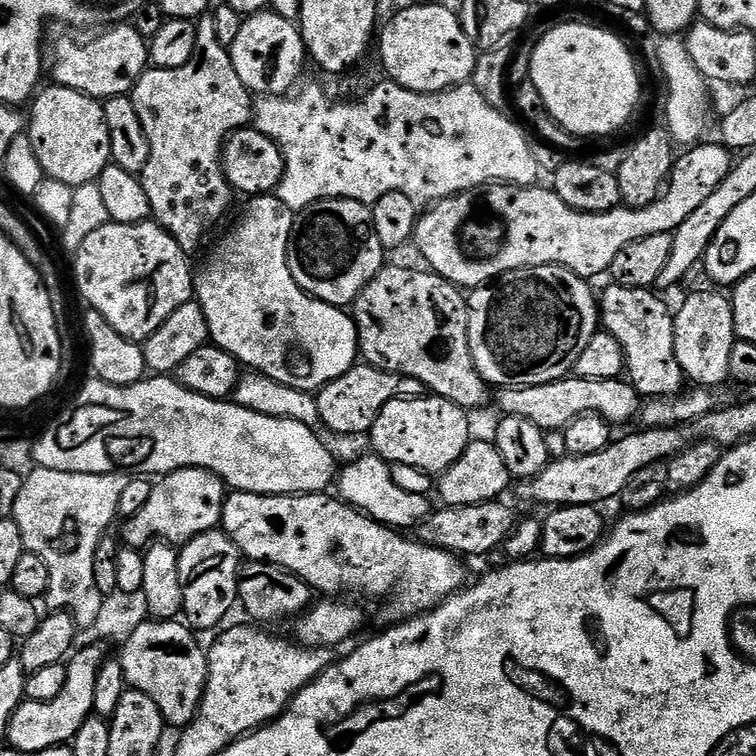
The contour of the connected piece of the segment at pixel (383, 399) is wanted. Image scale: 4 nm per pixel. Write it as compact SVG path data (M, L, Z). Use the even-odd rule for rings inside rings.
M357 362L353 364L350 370L346 370L346 374L342 374L342 378L334 378L334 382L330 382L326 387L319 389L315 393L316 405L318 406L318 414L320 415L321 425L332 432L337 432L340 436L360 436L371 433L376 414L382 410L382 406L386 406L386 402L391 400L417 400L426 395L426 389L422 382L418 382L409 376L400 376L397 372L386 372L383 368L376 368L372 364Z

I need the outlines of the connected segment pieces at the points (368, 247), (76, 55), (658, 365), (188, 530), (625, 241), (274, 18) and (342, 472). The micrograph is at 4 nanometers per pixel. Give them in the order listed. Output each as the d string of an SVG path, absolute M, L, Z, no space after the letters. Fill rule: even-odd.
M320 200L295 213L292 221L292 233L288 243L288 265L290 274L294 274L294 282L309 296L327 304L337 306L351 305L362 289L385 267L386 249L378 242L378 234L374 234L371 207L357 200Z
M125 22L115 26L105 27L97 31L93 40L79 40L76 36L60 36L56 44L47 45L46 52L52 55L52 76L57 85L70 90L78 90L82 94L91 96L93 100L105 101L115 96L126 96L140 81L140 76L150 67L148 59L149 41L144 40L138 30L132 28L131 23Z
M609 283L608 289L598 296L600 322L603 331L609 332L624 351L626 379L641 398L679 396L686 388L686 377L674 354L673 309L655 291L647 288L627 288Z
M179 468L159 477L152 485L150 499L138 514L127 517L123 543L129 548L147 549L163 542L173 546L189 544L194 538L221 527L226 485L218 474L201 468Z
M700 142L687 150L681 151L675 157L672 173L668 175L668 182L664 185L660 196L654 202L650 202L650 206L645 208L629 208L621 206L603 212L602 214L586 214L574 210L570 206L566 206L566 202L562 202L562 198L558 198L558 194L552 191L551 187L544 186L517 186L515 184L485 184L482 188L471 188L469 192L460 192L456 196L447 196L444 200L437 200L427 209L428 212L419 217L416 221L416 231L414 233L414 245L420 251L420 256L425 260L427 267L436 275L448 280L451 284L455 284L461 290L471 290L474 288L483 288L486 284L491 284L493 280L499 280L502 274L513 272L514 270L522 270L523 268L533 268L534 266L546 266L547 264L556 264L559 268L569 268L576 276L583 276L585 278L593 278L592 276L600 276L609 271L614 262L614 257L618 255L625 246L630 246L630 242L638 242L638 238L650 238L650 234L666 234L667 232L675 232L678 226L682 226L682 222L686 222L686 217L699 206L701 202L706 202L706 198L710 198L710 194L714 194L714 190L718 186L718 182L722 182L722 178L726 178L726 174L732 169L734 163L734 156L729 149L725 148L719 142L713 144L706 144L707 142Z
M270 10L255 12L241 23L230 51L238 78L242 78L249 92L257 97L287 96L301 83L300 71L306 65L306 49L300 29L293 21Z
M367 454L361 460L356 460L353 464L348 464L339 469L338 488L340 484L339 499L349 504L352 508L357 508L359 512L369 516L372 520L377 520L380 524L385 524L387 528L397 530L412 530L416 525L430 515L430 502L428 496L422 494L409 494L406 490L401 490L394 482L391 467L375 454Z

